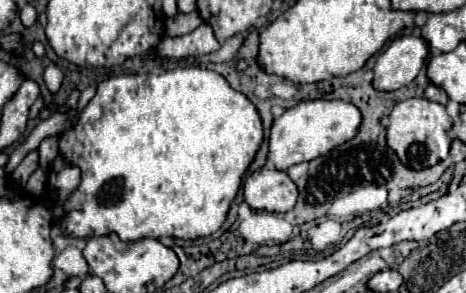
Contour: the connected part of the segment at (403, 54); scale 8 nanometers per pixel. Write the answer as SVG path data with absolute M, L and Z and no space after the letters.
M406 35L394 39L376 59L374 89L396 91L412 83L428 57L428 45L422 37Z

